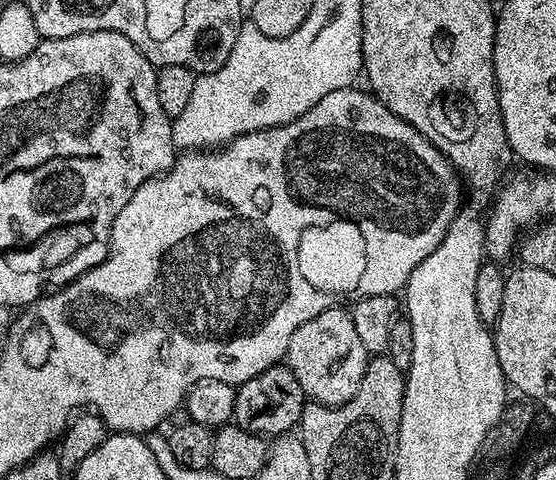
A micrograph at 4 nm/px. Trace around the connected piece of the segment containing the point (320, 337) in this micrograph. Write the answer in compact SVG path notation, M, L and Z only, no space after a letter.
M346 306L327 307L317 317L305 321L293 333L285 356L286 366L290 367L297 385L301 385L308 400L323 403L326 407L339 407L347 403L363 384L367 372L369 352L361 337L357 337L357 325L351 311Z

